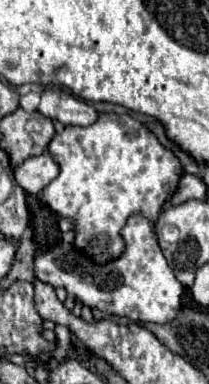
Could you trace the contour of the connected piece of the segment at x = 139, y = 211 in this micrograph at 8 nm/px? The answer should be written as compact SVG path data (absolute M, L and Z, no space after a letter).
M100 113L100 117L98 117L92 125L88 125L88 127L72 127L72 125L68 125L68 127L64 127L60 133L56 133L56 135L52 137L52 141L48 143L48 153L52 155L52 159L56 159L56 163L58 163L58 167L60 167L60 173L58 173L58 177L42 191L40 201L42 201L44 205L48 205L56 215L74 221L74 229L72 229L72 231L74 231L74 239L72 239L72 245L74 245L74 249L86 253L94 263L110 263L112 259L116 259L116 255L124 255L124 239L120 239L120 231L124 229L124 223L128 221L128 217L140 215L140 217L148 219L150 223L156 223L160 211L164 209L164 205L168 203L168 199L176 193L180 175L184 175L184 167L182 167L180 159L174 155L174 151L168 149L168 147L164 147L164 145L158 141L158 137L148 129L146 123L142 123L142 121L134 119L134 117L130 117L128 113L124 113L124 115L118 115L118 113Z

